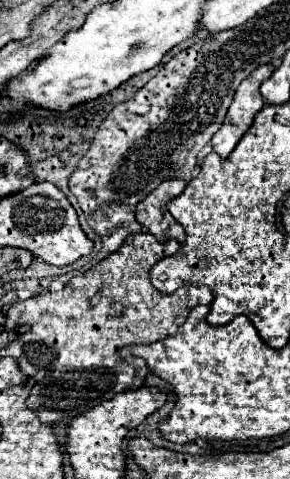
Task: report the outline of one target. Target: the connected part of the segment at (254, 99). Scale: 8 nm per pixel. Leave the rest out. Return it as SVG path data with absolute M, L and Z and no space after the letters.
M262 64L238 86L222 128L212 136L212 148L216 154L220 154L220 158L230 156L230 152L236 148L244 132L250 128L256 112L264 106L260 84L266 78L270 78L272 70L274 70L272 64Z

